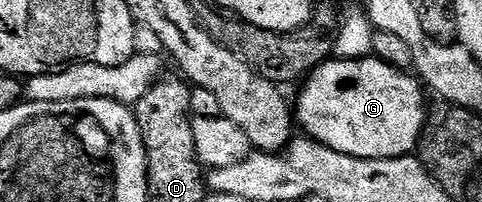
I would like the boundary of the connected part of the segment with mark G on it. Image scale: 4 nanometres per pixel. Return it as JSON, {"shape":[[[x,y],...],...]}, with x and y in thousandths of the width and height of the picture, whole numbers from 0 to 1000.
{"shape":[[[683,287],[633,376],[624,421],[629,426],[616,475],[616,515],[612,495],[612,594],[639,688],[703,762],[763,792],[828,782],[851,767],[863,738],[886,569],[886,455],[863,371],[780,287]]]}

